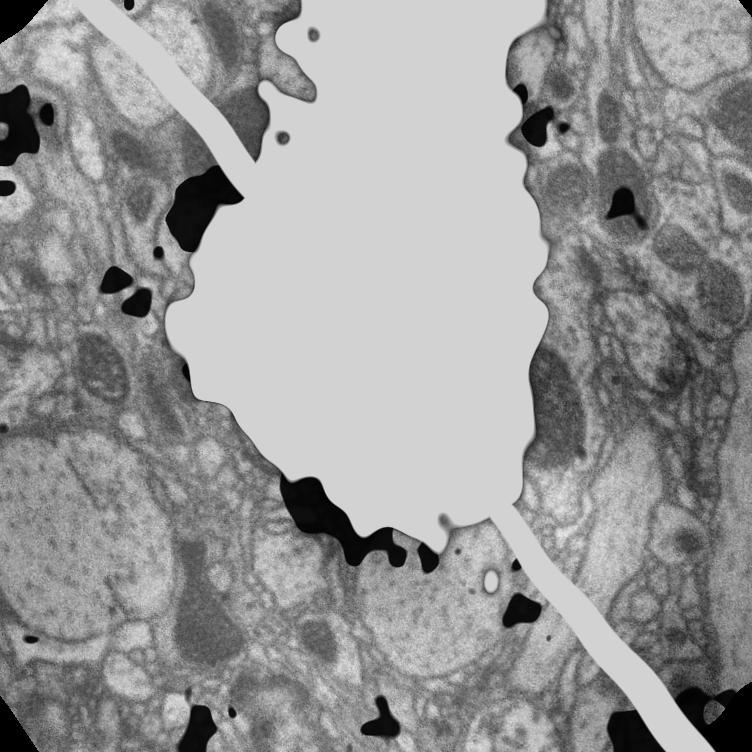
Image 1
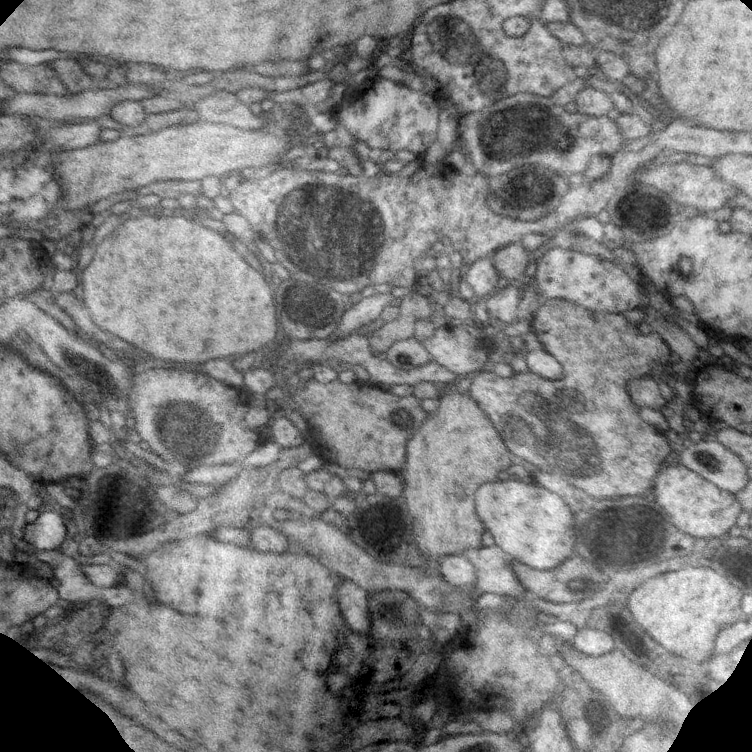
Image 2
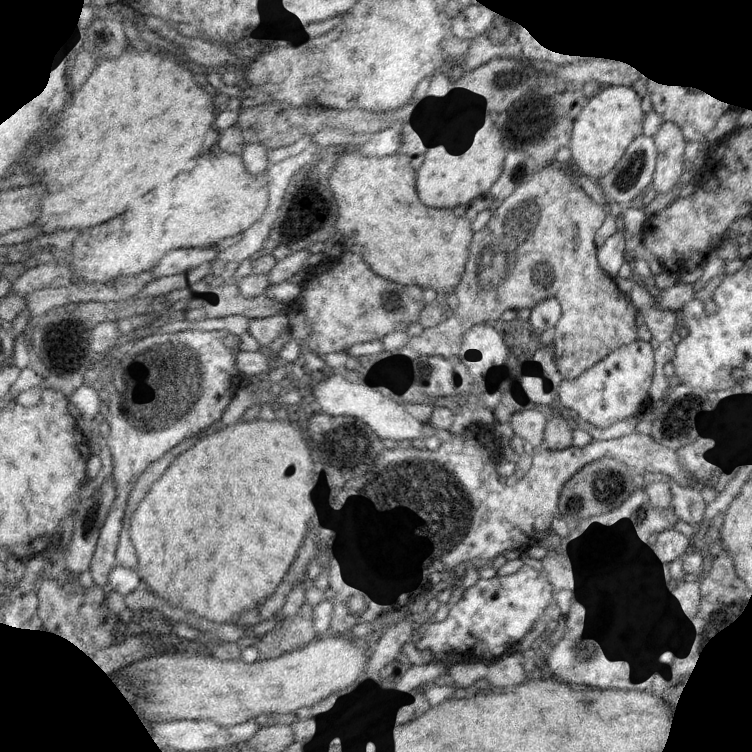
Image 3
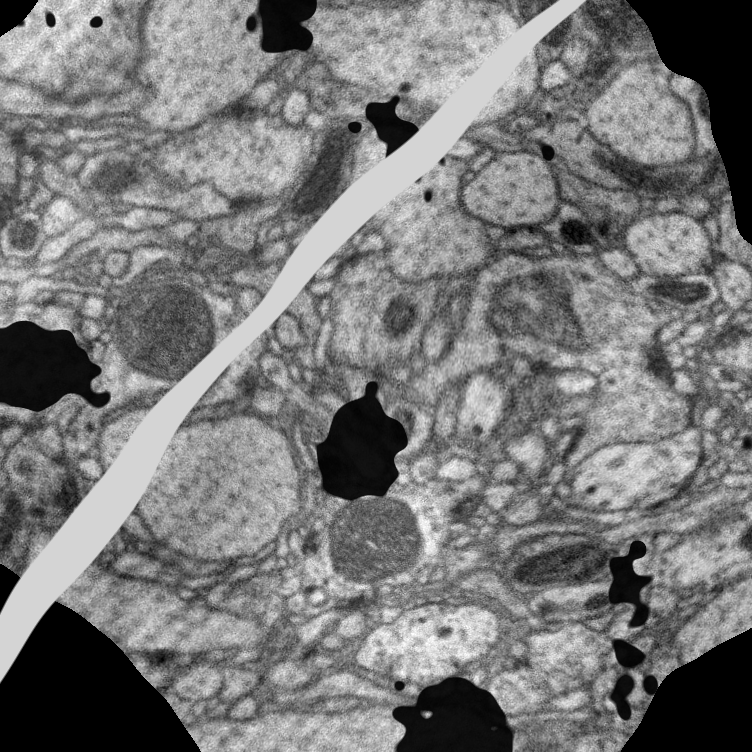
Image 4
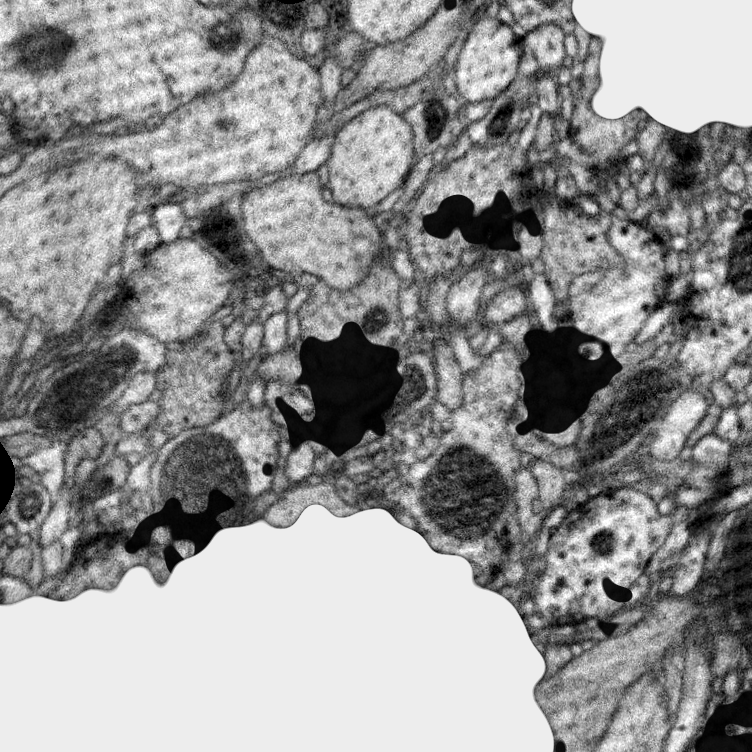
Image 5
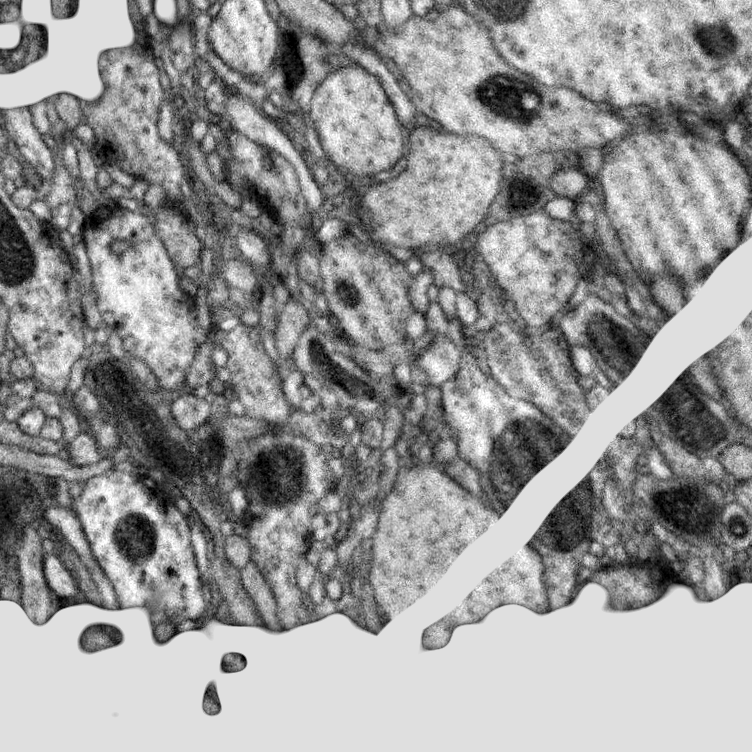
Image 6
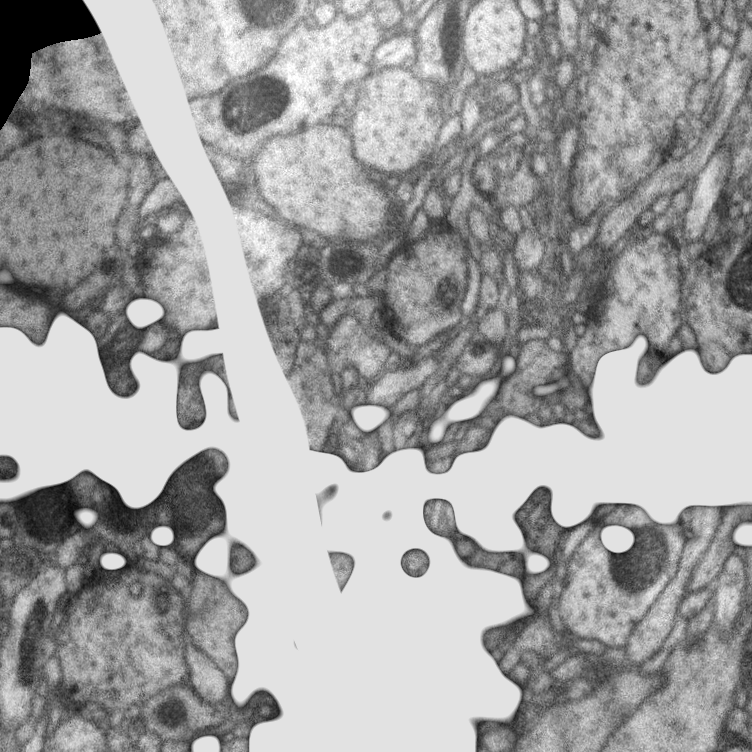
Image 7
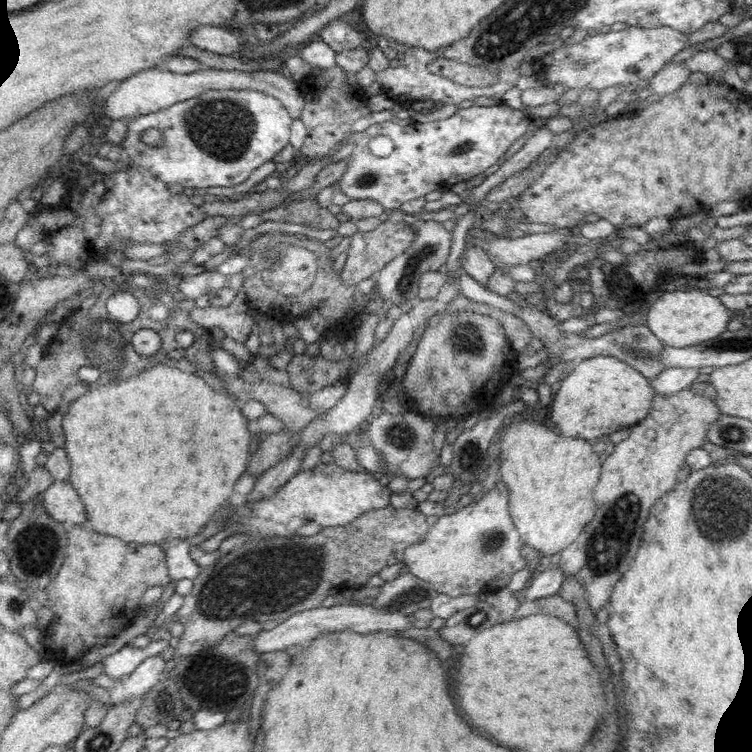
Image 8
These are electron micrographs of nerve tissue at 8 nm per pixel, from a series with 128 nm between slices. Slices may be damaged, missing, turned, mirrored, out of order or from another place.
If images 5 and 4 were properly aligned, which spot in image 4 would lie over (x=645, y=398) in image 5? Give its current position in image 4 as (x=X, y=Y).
(x=567, y=570)

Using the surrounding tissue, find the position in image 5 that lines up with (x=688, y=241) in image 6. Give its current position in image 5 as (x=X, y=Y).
(x=32, y=270)

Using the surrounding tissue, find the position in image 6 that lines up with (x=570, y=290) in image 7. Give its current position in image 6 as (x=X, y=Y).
(x=201, y=271)

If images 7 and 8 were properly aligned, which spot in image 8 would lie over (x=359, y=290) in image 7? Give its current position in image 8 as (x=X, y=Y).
(x=444, y=454)

